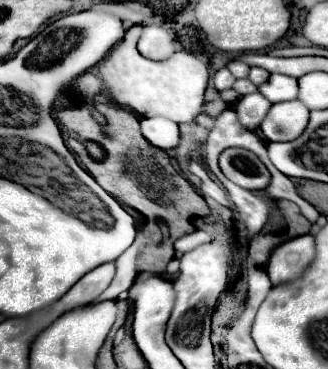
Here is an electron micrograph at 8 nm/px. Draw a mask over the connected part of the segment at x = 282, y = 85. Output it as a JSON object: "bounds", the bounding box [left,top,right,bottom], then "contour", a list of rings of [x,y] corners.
{"bounds":[261,75,297,103],"contour":[[[271,75],[261,87],[261,95],[269,99],[271,103],[281,103],[281,101],[293,101],[297,99],[297,79],[287,77],[287,75]]]}

